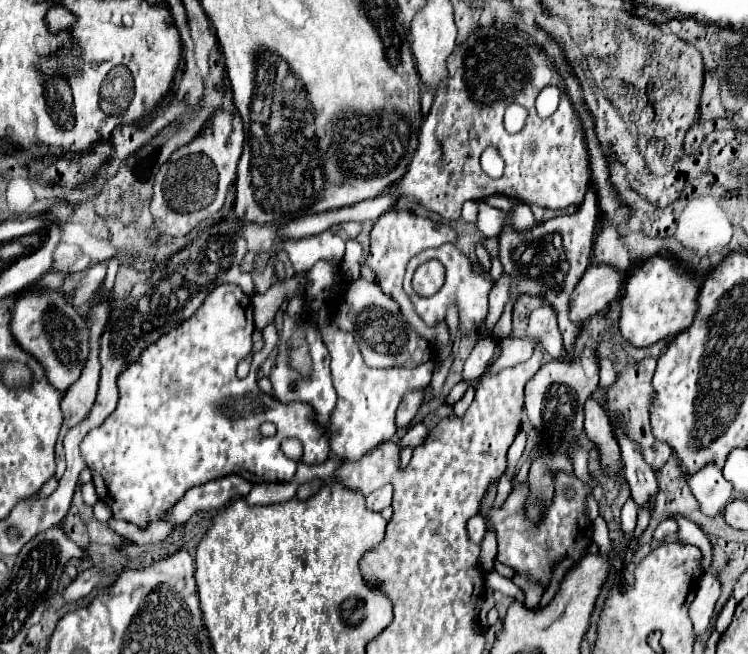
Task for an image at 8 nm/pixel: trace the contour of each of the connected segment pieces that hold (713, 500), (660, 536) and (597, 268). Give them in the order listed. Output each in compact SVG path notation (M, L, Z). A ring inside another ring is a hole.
M716 463L704 465L694 475L688 475L688 487L706 515L716 515L732 497L732 483L722 477L722 469Z
M670 517L670 519L664 519L664 521L656 527L656 531L654 531L654 539L658 539L658 541L666 541L666 539L670 539L670 537L676 535L676 533L678 533L678 523L676 523L674 517Z
M592 263L570 299L570 319L584 325L592 315L604 311L624 291L628 273L620 273L610 265Z

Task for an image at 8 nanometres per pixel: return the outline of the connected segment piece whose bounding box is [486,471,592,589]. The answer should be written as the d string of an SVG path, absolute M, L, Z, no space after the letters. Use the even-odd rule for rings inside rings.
M558 471L554 475L554 497L548 511L542 515L540 521L530 521L526 515L526 501L528 501L528 483L518 483L512 487L508 499L502 503L502 507L490 507L486 513L486 527L488 531L496 533L498 539L498 561L512 567L518 575L522 575L526 581L534 581L544 585L546 589L552 585L552 575L562 561L572 561L572 567L582 559L582 553L592 543L592 523L586 515L586 497L590 493L590 487L580 481L574 473ZM574 487L576 497L572 501L564 499L562 489Z

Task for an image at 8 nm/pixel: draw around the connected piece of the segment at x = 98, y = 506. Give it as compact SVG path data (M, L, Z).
M98 500L93 507L93 513L96 519L106 523L110 517L112 517L112 512L110 507L103 501Z

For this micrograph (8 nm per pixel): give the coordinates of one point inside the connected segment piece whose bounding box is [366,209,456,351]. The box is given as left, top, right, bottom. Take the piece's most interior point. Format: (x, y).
(397, 235)

